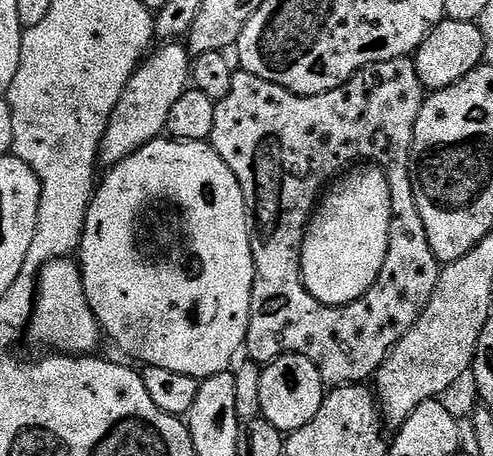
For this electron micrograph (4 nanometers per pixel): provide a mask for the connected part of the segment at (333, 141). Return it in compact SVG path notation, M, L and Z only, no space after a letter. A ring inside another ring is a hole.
M411 56L370 64L337 90L316 96L298 96L242 70L233 74L229 94L216 103L209 143L221 158L225 158L225 166L237 174L241 194L245 194L247 203L255 281L245 352L251 355L248 357L254 363L266 366L279 356L304 356L319 367L324 385L362 384L374 377L393 346L413 330L417 318L421 318L425 306L429 306L429 298L433 298L433 290L437 290L441 261L433 254L433 246L429 246L429 234L425 234L425 222L421 222L421 210L417 210L417 198L411 185L411 147L424 99L425 89L421 78L417 78ZM360 162L376 165L389 182L389 250L377 282L369 286L364 296L351 304L334 308L313 298L303 285L301 246L321 193L336 177Z

